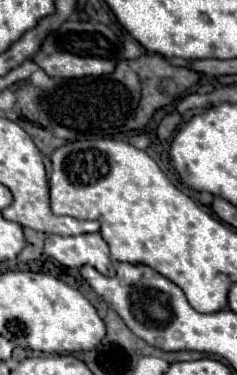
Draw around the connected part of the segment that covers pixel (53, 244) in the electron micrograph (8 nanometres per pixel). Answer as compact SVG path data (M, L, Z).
M99 233L77 235L77 237L61 237L47 235L45 253L59 261L63 267L81 267L91 265L101 275L113 277L113 261L109 257L109 247Z

